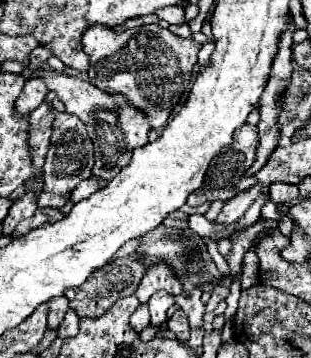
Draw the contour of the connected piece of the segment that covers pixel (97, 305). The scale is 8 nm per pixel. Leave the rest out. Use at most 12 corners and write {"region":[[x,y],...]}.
{"region":[[127,256],[65,298],[79,318],[99,318],[133,294],[145,272]]}

